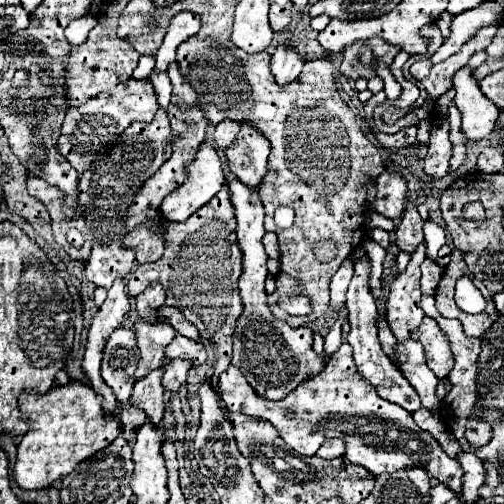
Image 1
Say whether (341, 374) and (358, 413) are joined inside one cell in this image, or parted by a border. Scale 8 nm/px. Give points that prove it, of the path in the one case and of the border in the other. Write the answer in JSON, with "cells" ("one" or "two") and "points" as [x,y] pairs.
{"cells":"one","points":[[354,391]]}

